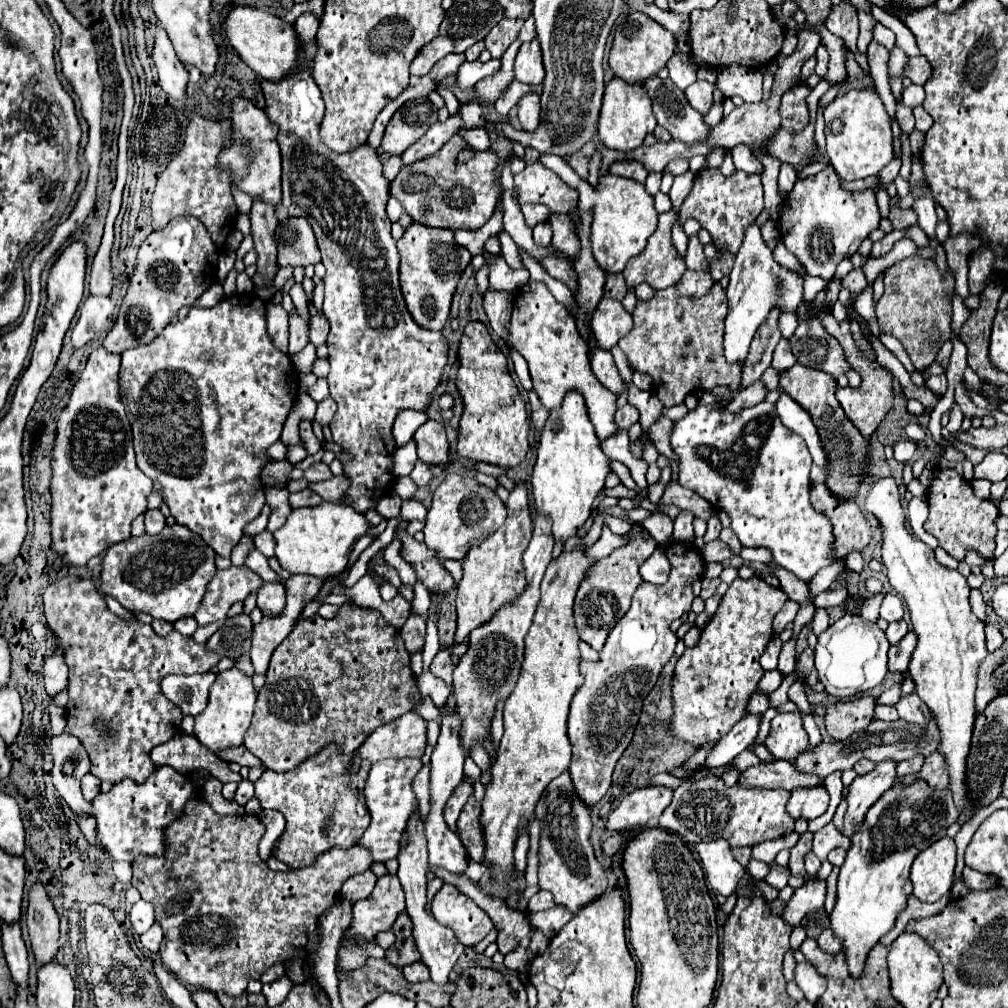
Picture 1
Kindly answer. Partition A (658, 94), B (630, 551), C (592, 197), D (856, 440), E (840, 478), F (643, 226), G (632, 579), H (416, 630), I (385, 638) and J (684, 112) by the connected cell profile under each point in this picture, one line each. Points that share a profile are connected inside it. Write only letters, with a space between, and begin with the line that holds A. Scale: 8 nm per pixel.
A J
B G
C F
D E
H
I

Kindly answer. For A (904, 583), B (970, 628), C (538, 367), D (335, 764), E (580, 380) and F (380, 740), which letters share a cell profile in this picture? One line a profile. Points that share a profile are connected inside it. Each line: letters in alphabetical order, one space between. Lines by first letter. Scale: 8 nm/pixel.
A B
C E
D
F

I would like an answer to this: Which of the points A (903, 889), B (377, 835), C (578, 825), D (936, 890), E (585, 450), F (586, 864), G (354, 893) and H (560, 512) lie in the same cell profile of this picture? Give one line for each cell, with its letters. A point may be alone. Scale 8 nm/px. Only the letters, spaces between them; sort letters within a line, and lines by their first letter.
A
B
C F
D
E H
G

